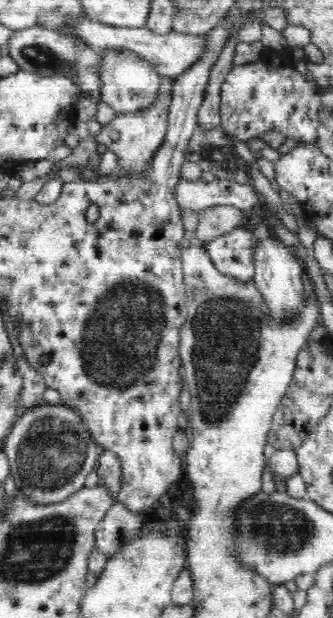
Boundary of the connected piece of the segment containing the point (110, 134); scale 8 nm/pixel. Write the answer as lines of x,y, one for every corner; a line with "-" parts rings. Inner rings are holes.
161,77
159,98
153,106
144,108
134,113
118,113
116,117
105,125
95,135
100,150
112,150
118,157
117,167
120,168
120,176
138,175
148,167
148,162
154,157
156,150
163,145
168,129
168,114
172,100
174,79

